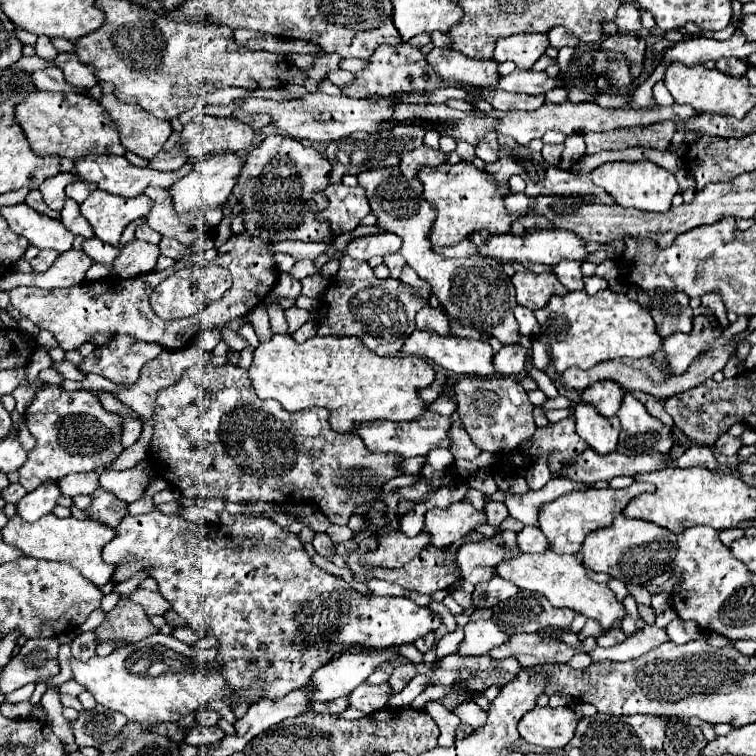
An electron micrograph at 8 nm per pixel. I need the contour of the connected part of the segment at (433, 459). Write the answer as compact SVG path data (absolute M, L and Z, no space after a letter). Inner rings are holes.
M443 448L443 450L431 450L427 454L427 462L435 470L445 470L445 468L449 468L453 464L453 456L451 456L451 452L447 448Z

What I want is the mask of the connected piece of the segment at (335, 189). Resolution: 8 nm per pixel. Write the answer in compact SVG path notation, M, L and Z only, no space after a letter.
M331 184L325 188L325 196L329 206L317 214L317 220L329 220L333 236L355 230L361 218L371 212L365 190L361 186L349 188L345 184Z

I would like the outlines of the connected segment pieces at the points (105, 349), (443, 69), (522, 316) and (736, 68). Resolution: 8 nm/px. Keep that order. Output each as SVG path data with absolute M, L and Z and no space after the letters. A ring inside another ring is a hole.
M111 338L109 344L97 348L83 360L83 372L95 372L117 384L133 384L145 362L153 360L163 348L159 344L135 342L133 338Z
M433 48L427 54L427 62L443 82L455 82L459 86L489 88L489 86L495 86L495 82L499 80L495 60L469 58L453 48Z
M518 304L513 312L519 324L520 333L530 339L537 338L540 334L541 328L533 314L533 311Z
M729 58L729 60L719 60L719 62L717 62L717 70L721 70L721 72L727 74L727 76L739 78L739 76L745 74L747 64L741 62L741 60L737 60L737 58Z

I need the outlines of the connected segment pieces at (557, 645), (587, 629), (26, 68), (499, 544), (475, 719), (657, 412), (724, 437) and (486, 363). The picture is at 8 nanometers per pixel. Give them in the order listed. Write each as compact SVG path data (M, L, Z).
M513 634L507 642L501 646L495 646L489 650L491 658L507 658L515 656L519 658L521 666L535 666L535 664L565 664L575 654L573 648L569 648L563 642L545 640L537 634Z
M588 619L584 628L577 634L579 640L583 641L588 636L598 636L606 631L599 625L599 623L593 619Z
M37 55L31 57L23 56L18 62L15 63L15 68L19 71L31 74L36 70L47 68L49 64L51 64L49 60L41 60L41 58Z
M499 532L495 538L485 538L481 542L467 542L457 550L457 566L461 578L479 584L487 582L493 576L493 568L503 558L513 558L519 554L515 532Z
M465 702L463 706L459 706L459 710L455 710L455 714L461 718L461 722L473 728L481 728L487 722L487 712L481 710L475 702Z
M633 392L633 396L635 396L639 402L643 402L643 406L647 408L647 412L649 412L651 416L655 416L657 420L661 420L665 426L673 428L671 416L663 410L663 404L661 404L657 398L653 398L653 396L649 396L649 394L643 394L643 392Z
M727 432L721 434L721 436L717 438L717 442L715 442L715 450L717 450L719 454L725 454L725 456L733 456L733 454L737 454L737 450L739 450L741 446L743 446L741 440L729 436Z
M415 330L403 344L401 352L405 352L407 356L421 356L421 358L427 358L431 362L435 362L437 366L445 368L445 370L451 370L455 374L469 374L469 376L481 376L481 378L487 378L487 376L493 376L495 374L495 368L491 364L491 358L493 358L493 350L491 350L491 344L489 342L483 342L483 340L471 340L471 338L447 338L447 336L439 336L431 330Z

